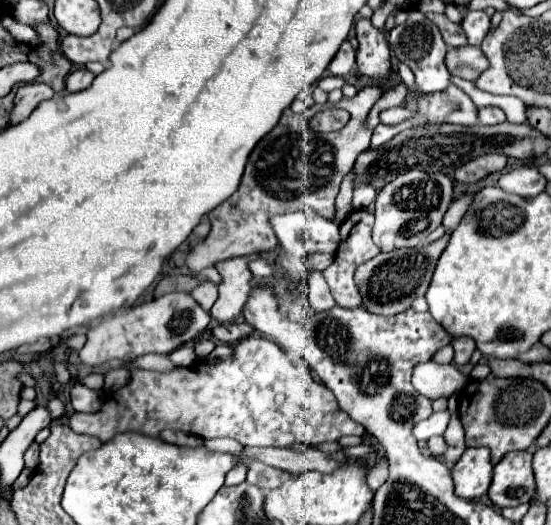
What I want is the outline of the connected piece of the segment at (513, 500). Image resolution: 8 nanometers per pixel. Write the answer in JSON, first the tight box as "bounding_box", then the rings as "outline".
{"bounding_box":[489,451,535,507],"outline":[[[511,451],[493,467],[489,499],[497,507],[517,507],[535,497],[535,477],[529,451]]]}

